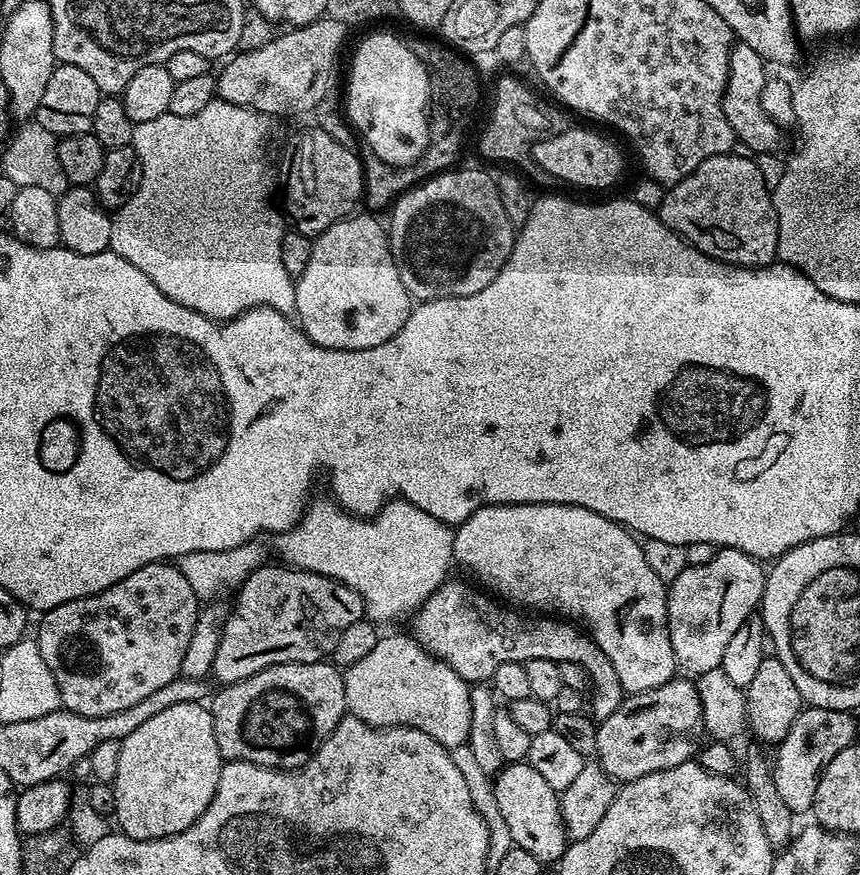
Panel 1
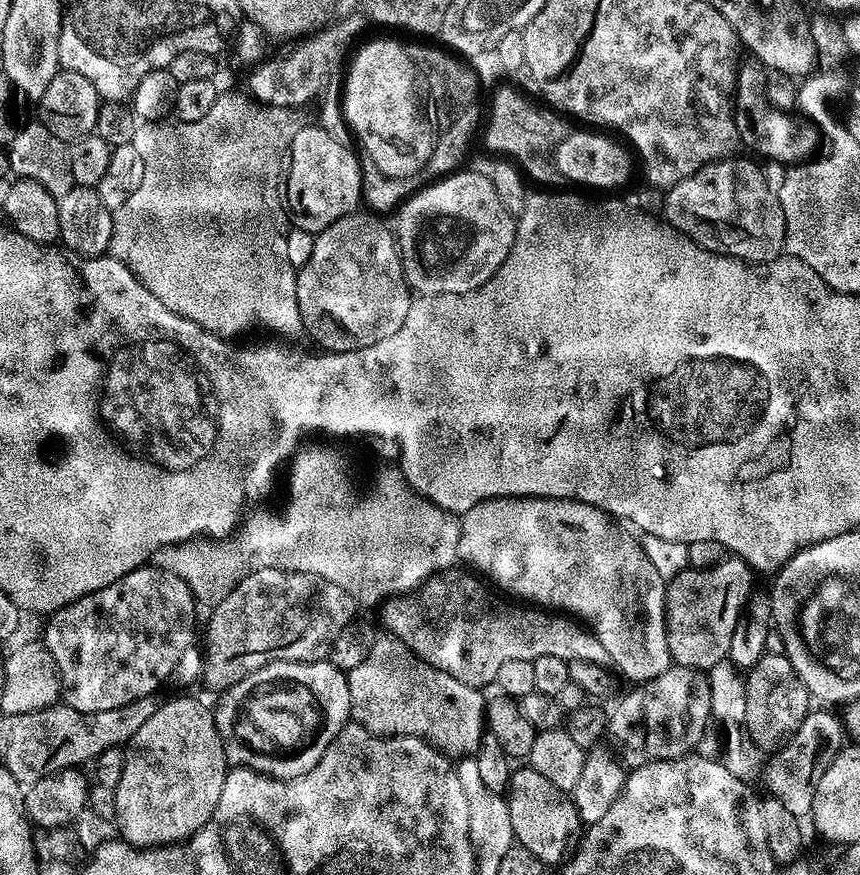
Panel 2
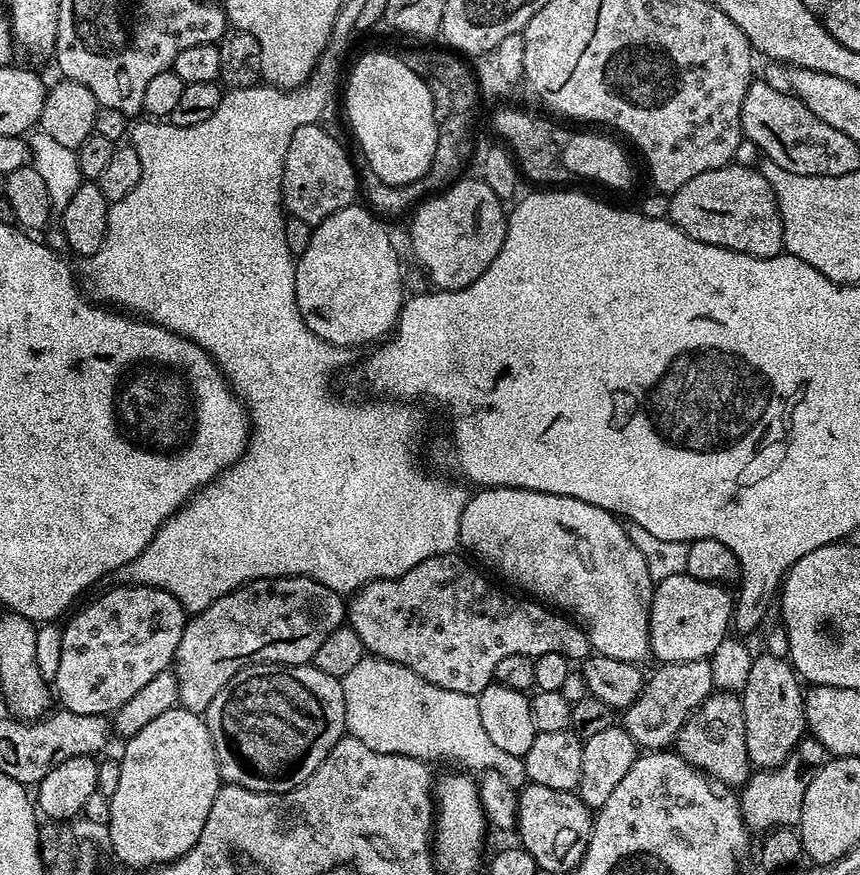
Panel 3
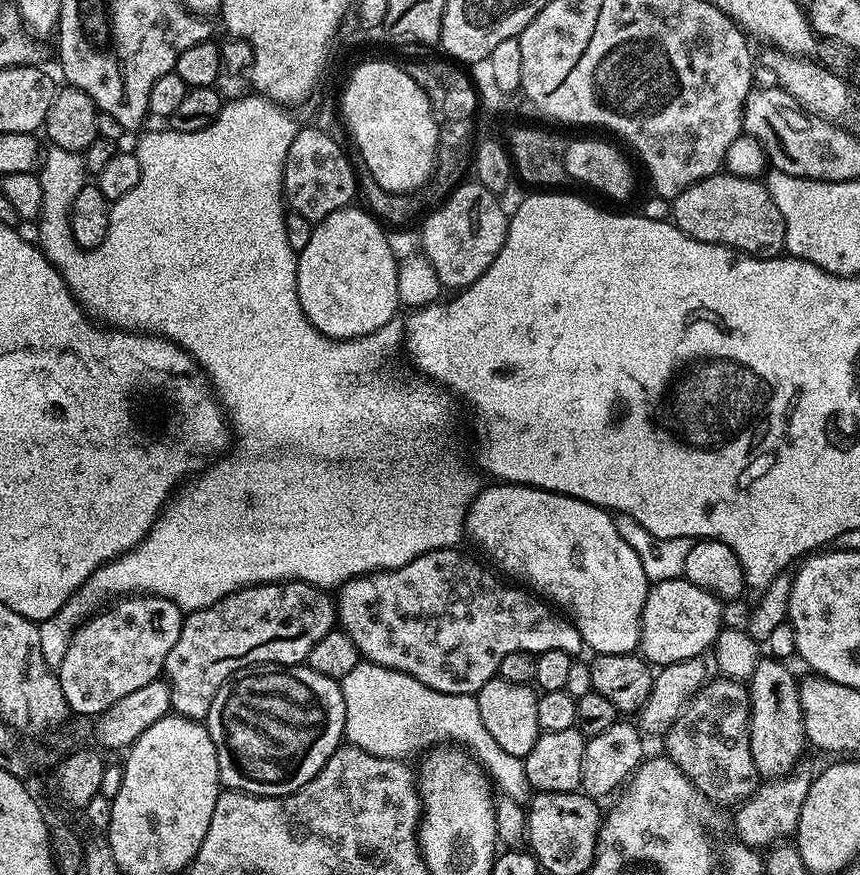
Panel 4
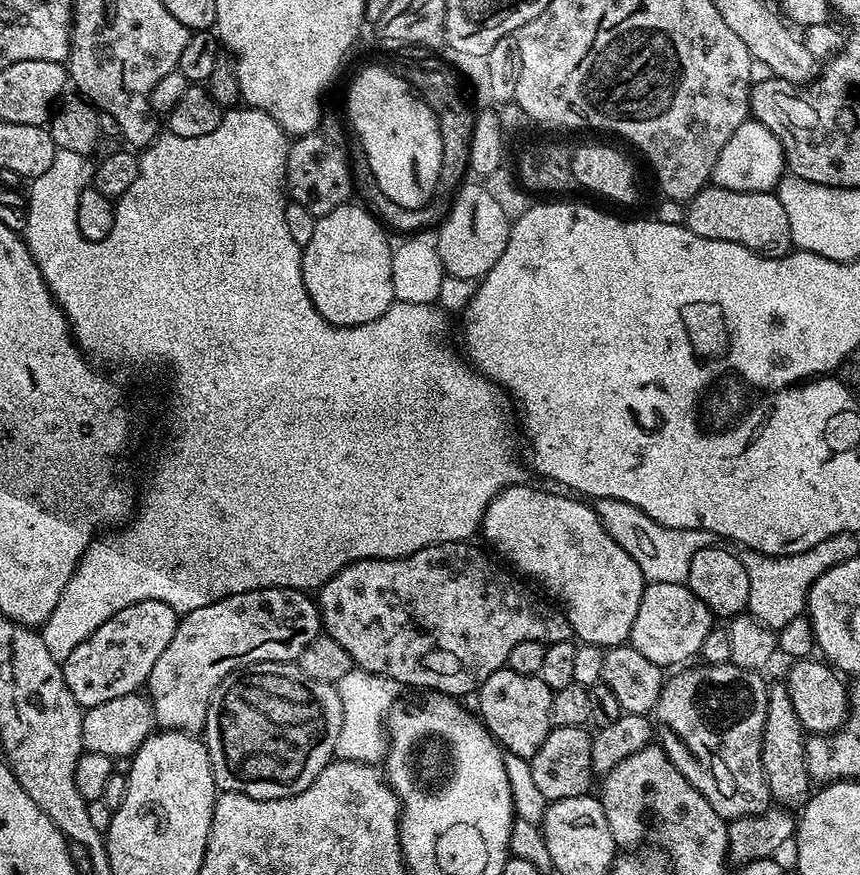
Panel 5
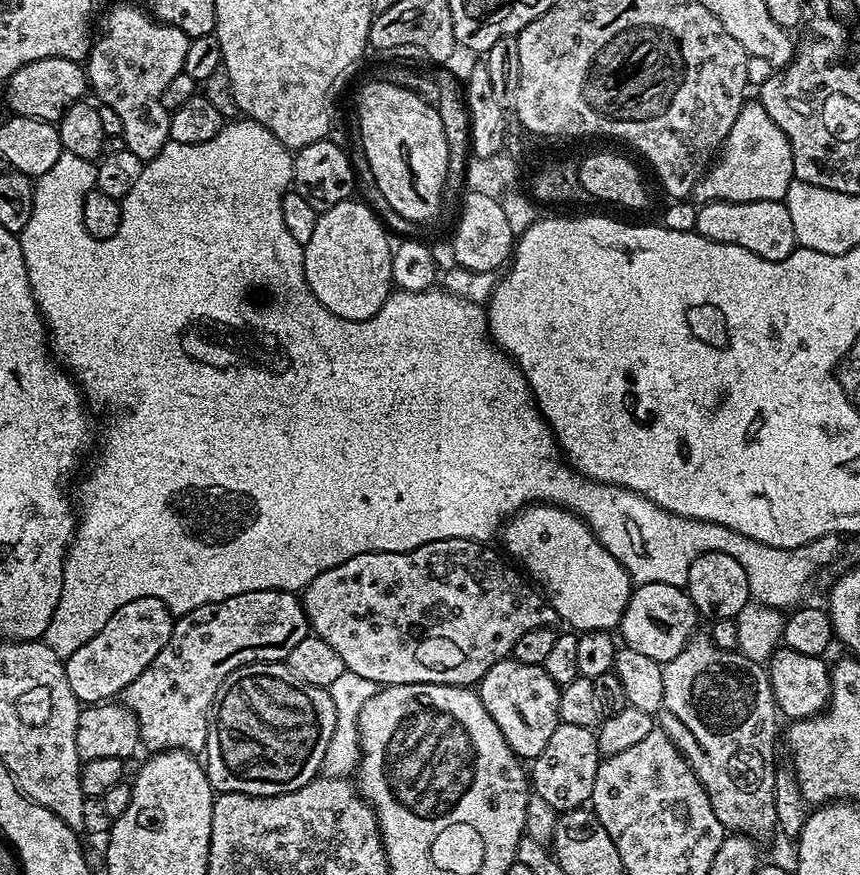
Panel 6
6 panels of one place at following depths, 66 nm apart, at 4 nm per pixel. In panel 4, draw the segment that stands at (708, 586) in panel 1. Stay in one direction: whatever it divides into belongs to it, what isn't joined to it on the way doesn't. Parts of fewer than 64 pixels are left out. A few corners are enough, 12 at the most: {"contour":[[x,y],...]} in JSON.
{"contour":[[657,580],[639,651],[656,666],[709,651],[721,601],[689,580]]}

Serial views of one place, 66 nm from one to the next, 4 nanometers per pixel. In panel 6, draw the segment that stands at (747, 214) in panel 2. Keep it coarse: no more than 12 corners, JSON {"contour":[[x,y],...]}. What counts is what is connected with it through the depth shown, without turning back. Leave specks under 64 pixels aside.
{"contour":[[715,200],[694,231],[767,260],[798,247],[779,200]]}

